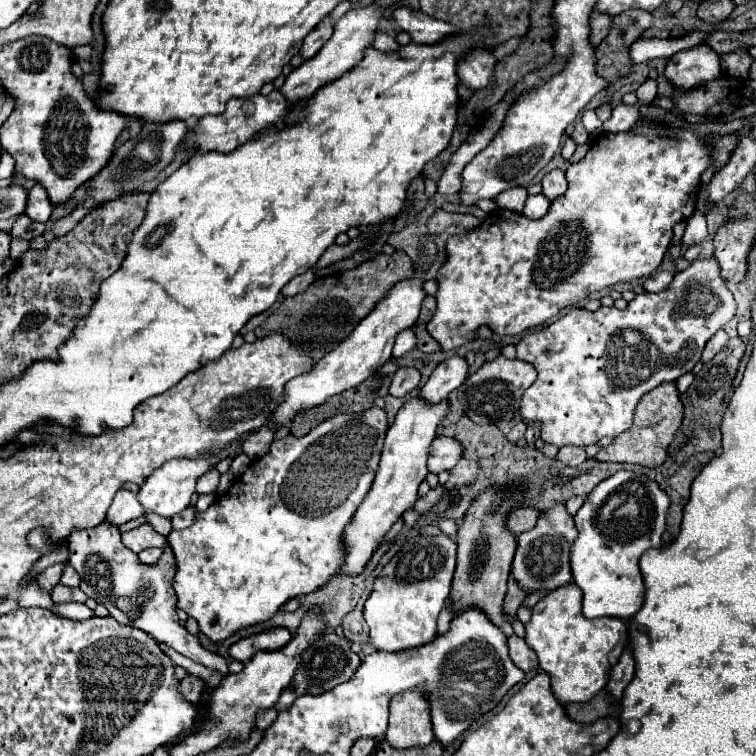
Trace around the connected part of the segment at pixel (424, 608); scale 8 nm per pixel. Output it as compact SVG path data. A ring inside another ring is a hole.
M440 533L436 537L418 537L414 543L404 543L400 551L384 565L382 573L374 581L374 589L364 605L364 619L370 627L368 645L376 651L404 651L412 647L428 645L438 635L438 615L450 595L450 583L456 567L456 543L452 537Z

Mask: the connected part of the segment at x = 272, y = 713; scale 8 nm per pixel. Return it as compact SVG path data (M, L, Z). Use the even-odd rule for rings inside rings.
M272 707L272 709L264 709L264 711L258 711L256 713L256 727L258 729L268 729L272 723L274 723L274 719L276 719L276 715L278 715L278 711Z

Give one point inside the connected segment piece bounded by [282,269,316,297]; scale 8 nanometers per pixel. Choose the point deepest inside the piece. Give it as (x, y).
(299, 283)

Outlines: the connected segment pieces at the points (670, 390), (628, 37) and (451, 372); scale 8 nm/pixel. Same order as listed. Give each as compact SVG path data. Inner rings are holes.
M662 383L656 391L650 391L636 405L634 423L628 431L618 435L608 447L602 447L596 455L598 461L620 461L620 463L638 463L646 467L658 467L666 459L668 445L674 439L680 423L684 419L684 405L680 401L680 393L676 391L676 383Z
M626 11L624 15L614 17L612 31L596 47L596 69L608 83L614 83L630 71L628 47L640 39L648 27L652 27L652 15L648 11Z
M454 355L434 369L428 383L422 387L420 395L430 403L438 403L446 399L456 387L460 387L466 375L468 375L468 361L460 355Z

